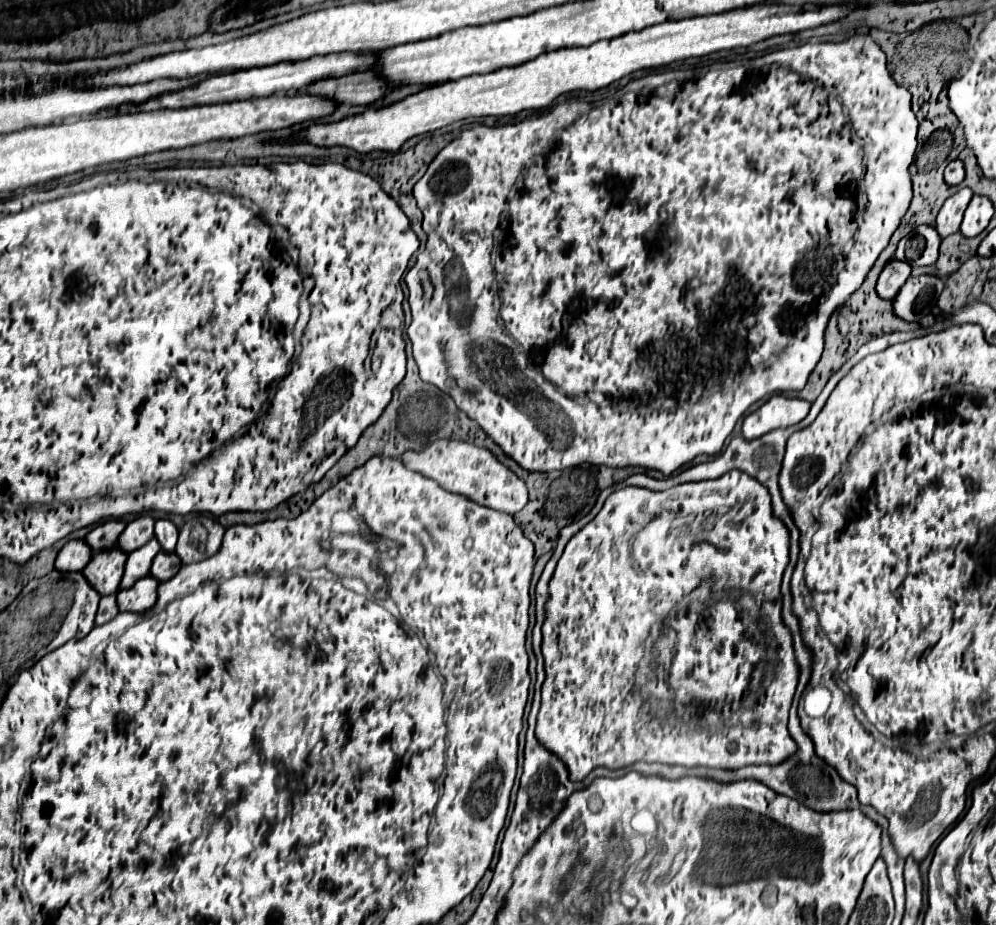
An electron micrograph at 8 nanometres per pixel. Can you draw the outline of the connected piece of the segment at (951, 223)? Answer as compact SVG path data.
M963 187L943 203L943 207L941 207L939 215L937 215L937 223L935 223L935 229L937 229L937 233L941 237L949 237L949 235L959 231L963 213L965 213L971 197L973 197L971 189Z

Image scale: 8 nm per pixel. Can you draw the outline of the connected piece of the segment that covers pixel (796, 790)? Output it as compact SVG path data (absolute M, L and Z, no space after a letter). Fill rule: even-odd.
M789 711L789 735L795 737L795 743L799 747L799 751L795 755L791 755L791 759L785 759L783 763L775 765L775 767L741 767L741 769L735 769L735 771L727 771L727 769L707 769L707 767L695 767L695 769L687 769L687 767L681 767L681 765L667 765L667 763L647 763L647 761L637 761L633 763L631 767L623 767L623 769L607 769L607 767L597 767L595 771L591 771L591 777L621 777L625 775L629 769L631 771L641 771L643 775L661 775L661 777L667 777L667 779L677 779L677 777L683 777L683 775L697 775L697 777L715 777L719 781L725 781L725 783L731 783L731 781L741 781L741 779L757 779L761 783L765 783L769 789L781 793L781 795L787 795L791 799L797 799L801 803L805 803L807 807L815 809L815 811L839 811L839 809L863 809L863 813L873 819L875 823L881 825L883 829L883 835L885 835L885 841L883 845L891 845L889 837L887 837L887 819L883 815L879 815L875 809L871 807L861 807L859 801L857 801L857 789L849 783L845 783L833 767L829 767L825 761L821 761L815 751L813 751L813 743L811 739L803 733L801 725L799 725L799 717L797 717L797 711Z

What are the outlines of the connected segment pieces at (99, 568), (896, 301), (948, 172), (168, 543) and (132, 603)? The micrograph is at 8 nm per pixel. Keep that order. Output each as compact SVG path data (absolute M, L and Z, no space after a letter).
M119 549L99 551L97 555L91 557L91 561L81 573L99 595L111 595L111 593L117 593L119 589L125 561L127 561L127 555Z
M933 275L907 279L903 289L893 297L893 313L907 323L919 323L935 307L943 285L945 281Z
M957 159L957 161L951 161L945 169L945 183L949 187L955 187L955 185L961 185L965 179L965 171L963 171L963 163Z
M159 519L155 523L155 539L159 541L161 551L173 553L175 551L175 543L177 543L177 527L167 519Z
M153 577L139 579L131 589L117 593L117 607L119 611L131 613L145 613L155 605L157 599L157 581Z

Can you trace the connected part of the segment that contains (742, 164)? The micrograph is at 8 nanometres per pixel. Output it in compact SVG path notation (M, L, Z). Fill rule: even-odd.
M853 35L841 43L805 43L775 50L757 59L741 61L741 65L729 69L655 73L627 83L617 95L603 103L565 101L536 118L503 127L477 125L463 131L459 139L439 151L427 173L413 187L413 195L423 213L427 247L417 255L405 275L413 315L407 335L413 343L413 357L419 365L421 379L451 395L457 407L479 423L507 457L515 459L527 471L559 471L589 463L607 467L639 465L671 475L697 455L717 455L737 419L753 403L779 391L799 391L805 387L821 359L829 317L861 287L911 205L909 165L917 149L919 123L911 111L911 93L893 81L885 63L885 53L869 35ZM631 85L659 87L631 89ZM857 151L863 151L863 167L857 167ZM507 203L509 217L503 225L505 237L493 273L489 261L491 249L487 249L487 257L483 257L483 243L491 247L493 231L499 227ZM493 281L497 283L497 295L501 299L499 313L493 307ZM501 347L507 353L499 353Z

